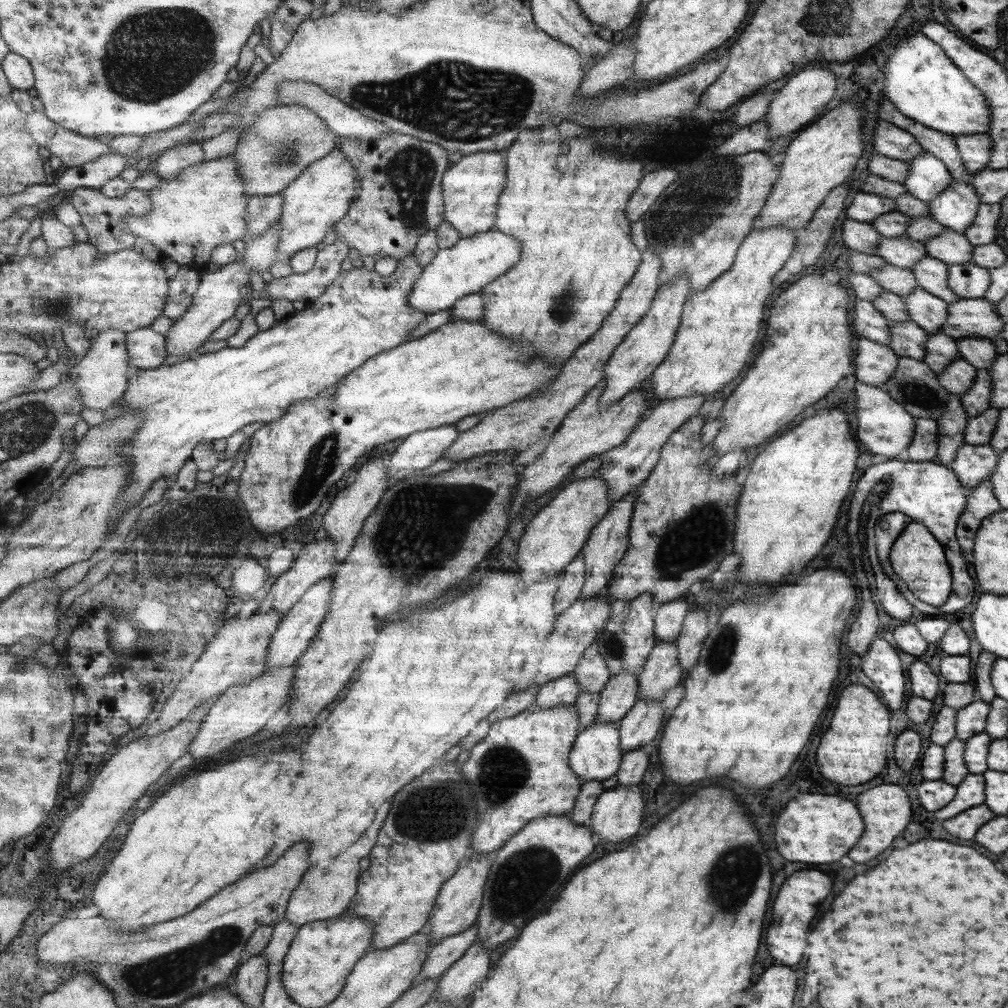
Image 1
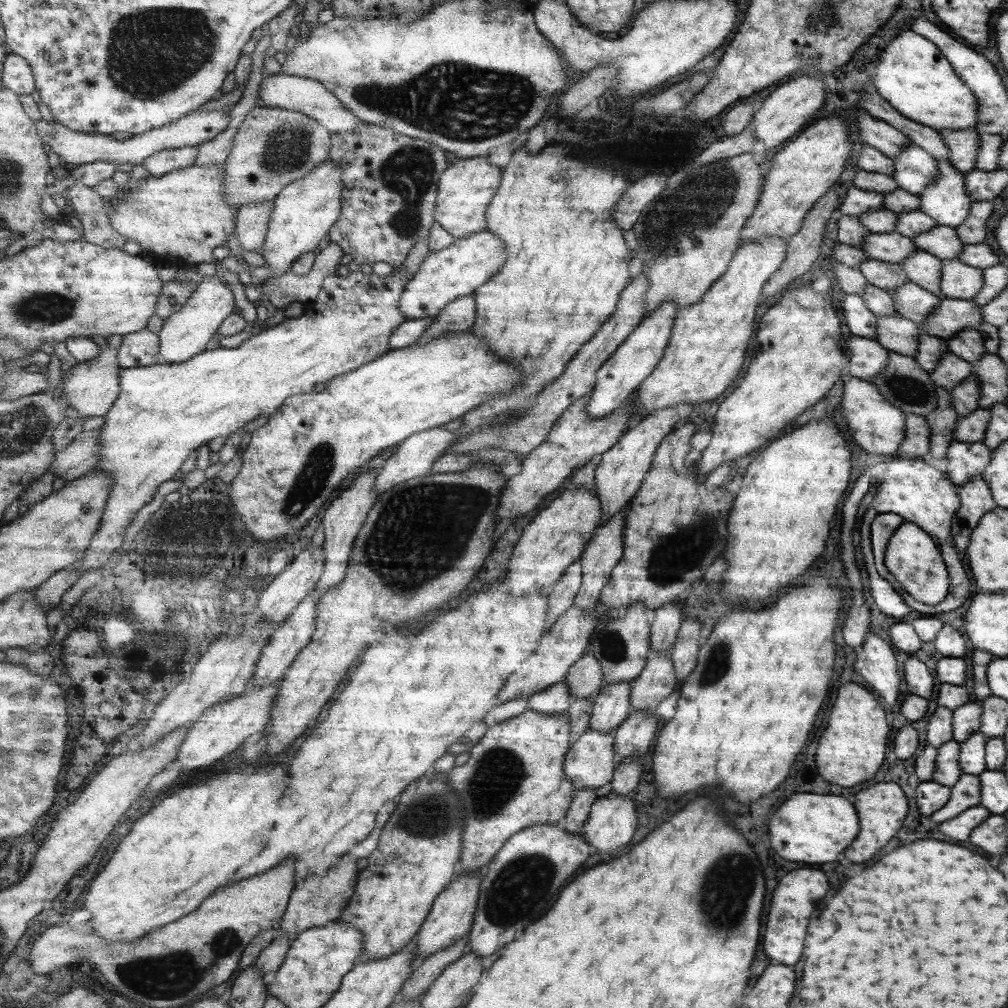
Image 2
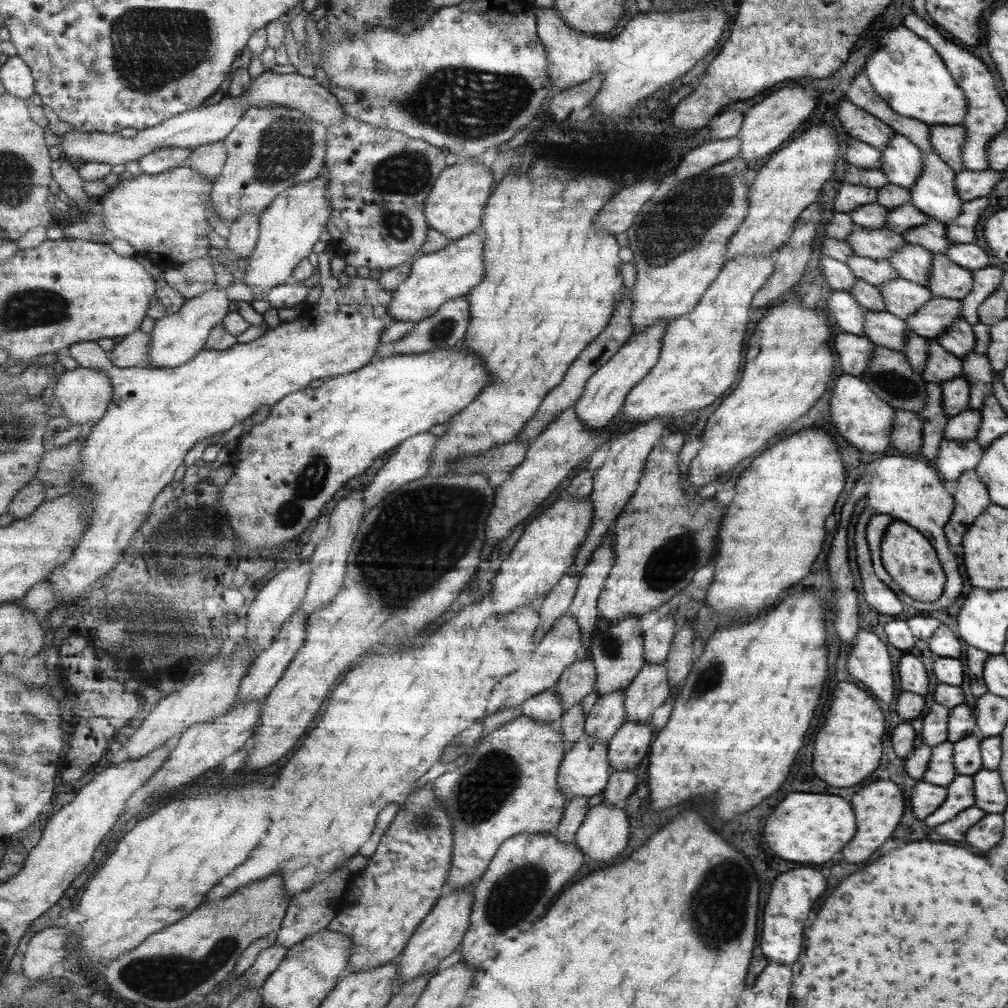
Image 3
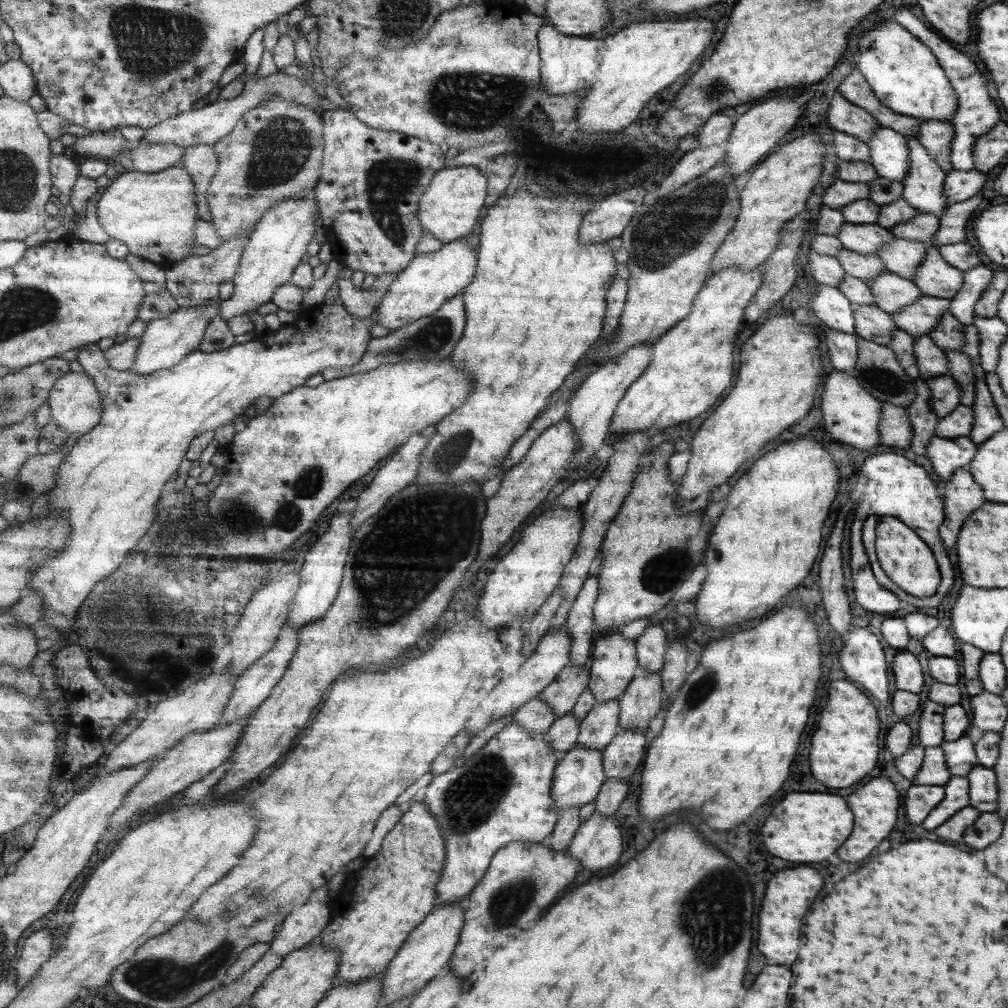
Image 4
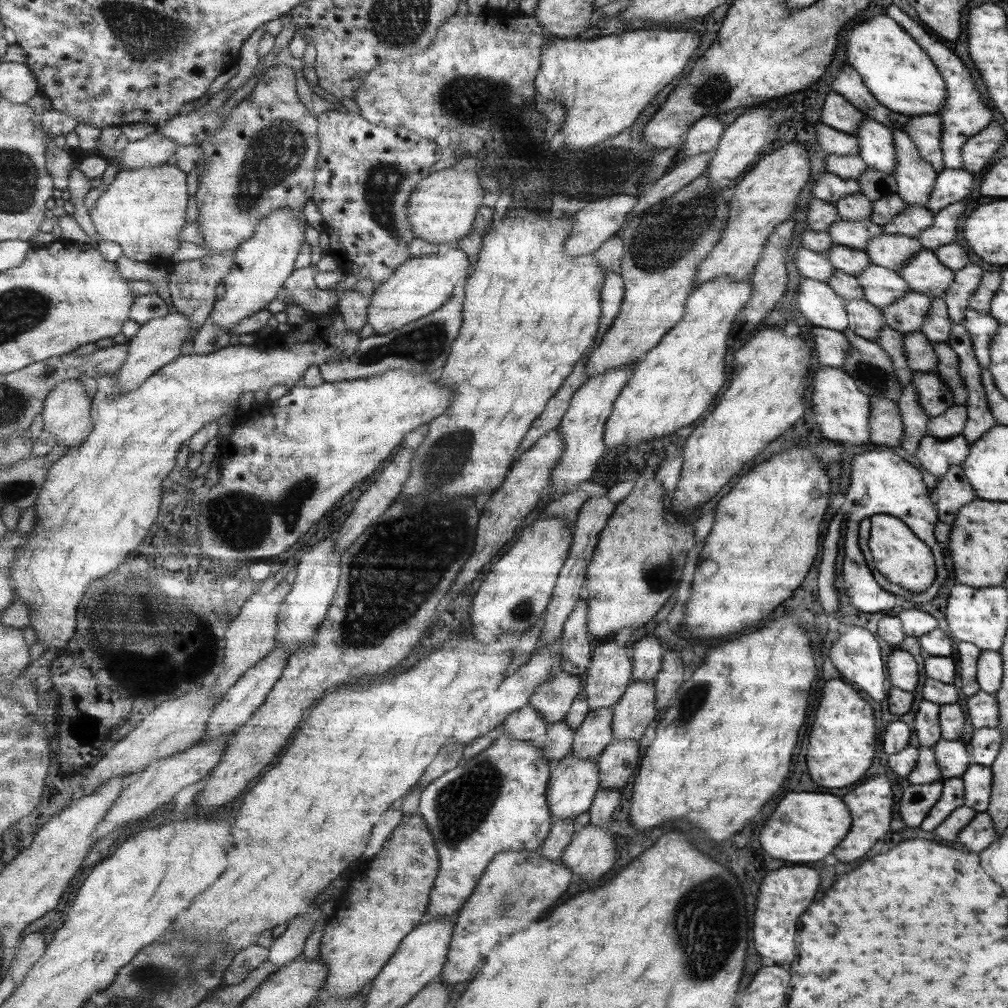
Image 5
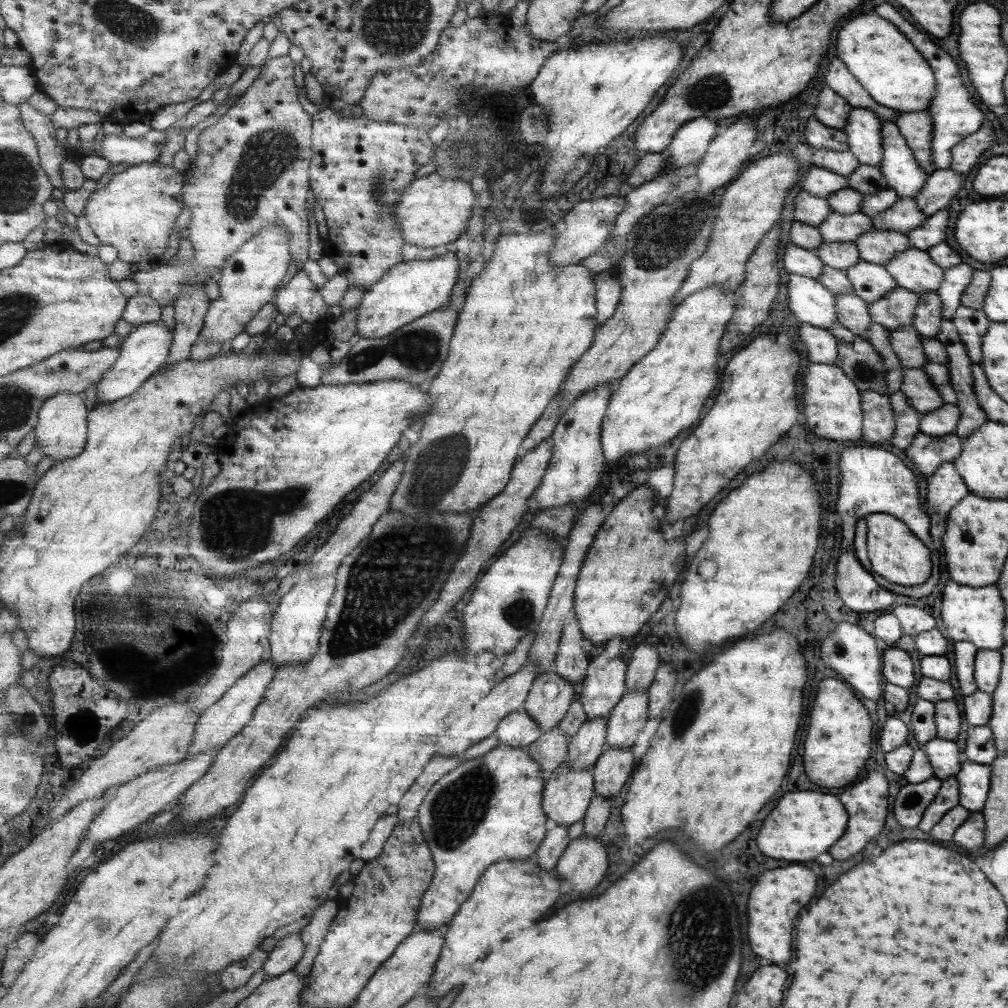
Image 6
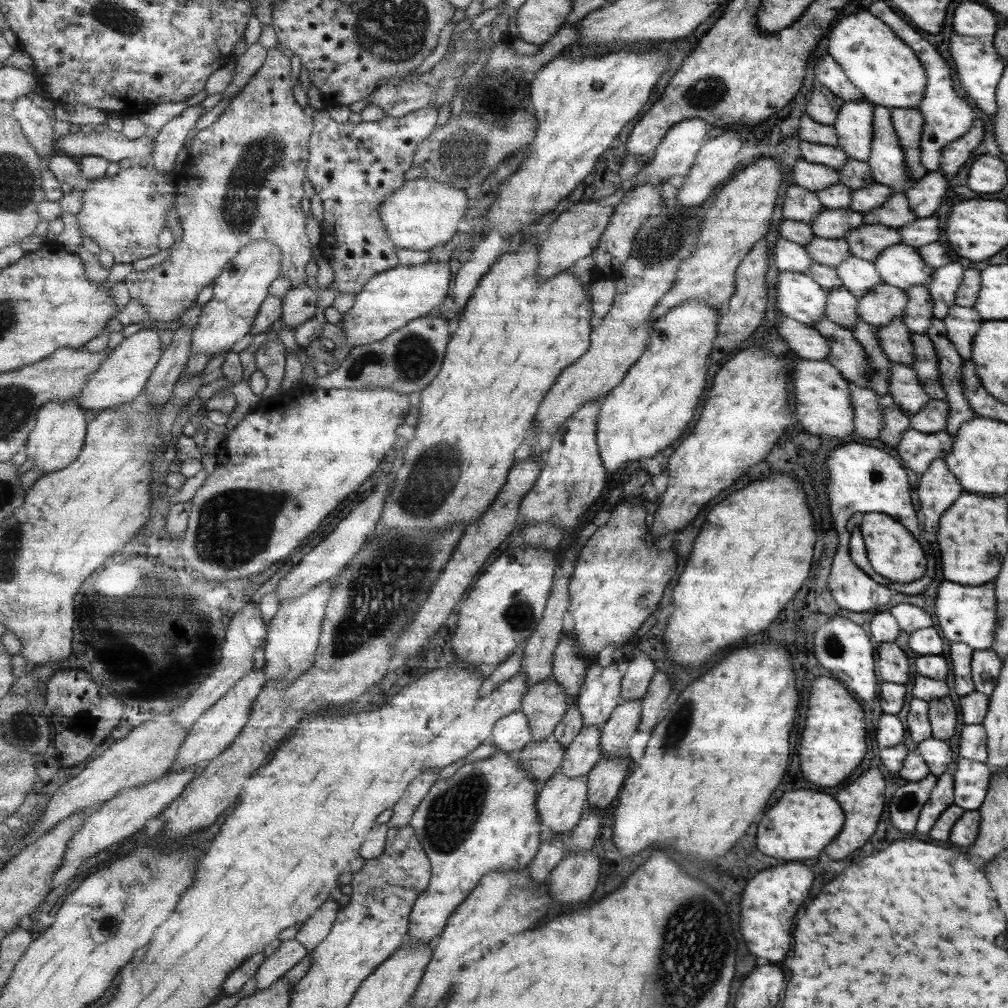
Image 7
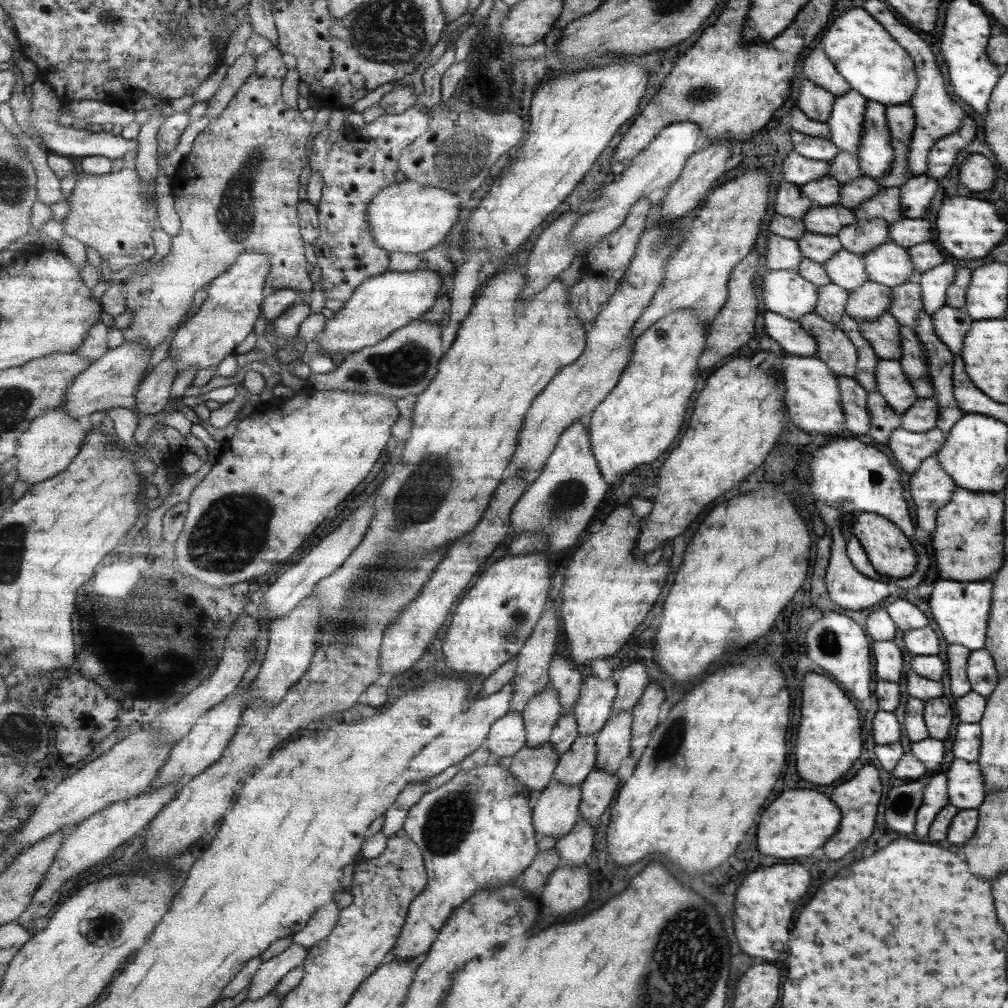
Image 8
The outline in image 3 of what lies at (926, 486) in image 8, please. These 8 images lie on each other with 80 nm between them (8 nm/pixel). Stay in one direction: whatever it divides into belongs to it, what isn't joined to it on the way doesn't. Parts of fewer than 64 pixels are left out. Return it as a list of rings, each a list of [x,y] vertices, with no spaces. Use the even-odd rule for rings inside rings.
[[[966,470],[961,473],[952,487],[954,506],[944,530],[949,546],[953,546],[957,554],[961,554],[963,536],[976,518],[990,505],[990,499],[987,496],[985,485],[980,482],[974,470]]]

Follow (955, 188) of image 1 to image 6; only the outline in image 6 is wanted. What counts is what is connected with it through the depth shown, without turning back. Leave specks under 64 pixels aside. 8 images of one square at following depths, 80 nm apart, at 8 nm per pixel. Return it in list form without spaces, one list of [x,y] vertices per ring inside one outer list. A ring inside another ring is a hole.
[[[884,118],[881,120],[884,156],[877,168],[885,177],[889,189],[900,198],[916,198],[926,185],[928,175],[917,164],[912,150],[901,136],[897,125]]]

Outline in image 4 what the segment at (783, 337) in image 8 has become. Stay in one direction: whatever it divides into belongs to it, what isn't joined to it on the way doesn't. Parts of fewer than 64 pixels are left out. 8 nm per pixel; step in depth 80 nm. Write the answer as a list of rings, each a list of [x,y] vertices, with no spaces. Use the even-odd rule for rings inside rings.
[[[825,329],[823,342],[827,346],[829,364],[834,370],[849,373],[856,368],[859,343],[855,334],[845,334],[838,330]]]

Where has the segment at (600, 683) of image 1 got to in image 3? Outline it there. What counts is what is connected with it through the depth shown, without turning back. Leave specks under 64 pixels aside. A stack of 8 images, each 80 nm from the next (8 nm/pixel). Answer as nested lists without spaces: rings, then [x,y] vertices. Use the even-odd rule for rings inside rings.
[[[591,658],[581,662],[572,662],[560,674],[560,680],[553,686],[553,690],[562,702],[563,710],[567,711],[575,703],[581,702],[584,696],[594,691],[596,684],[596,670]]]

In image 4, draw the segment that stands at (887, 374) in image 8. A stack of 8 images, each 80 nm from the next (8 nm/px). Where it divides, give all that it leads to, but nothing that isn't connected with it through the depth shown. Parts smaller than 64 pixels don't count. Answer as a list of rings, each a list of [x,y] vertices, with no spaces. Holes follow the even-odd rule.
[[[947,374],[938,376],[937,378],[928,378],[927,380],[920,381],[925,381],[927,383],[930,390],[930,407],[934,410],[934,413],[939,419],[952,413],[960,405],[960,396],[962,392],[956,379],[952,376]]]

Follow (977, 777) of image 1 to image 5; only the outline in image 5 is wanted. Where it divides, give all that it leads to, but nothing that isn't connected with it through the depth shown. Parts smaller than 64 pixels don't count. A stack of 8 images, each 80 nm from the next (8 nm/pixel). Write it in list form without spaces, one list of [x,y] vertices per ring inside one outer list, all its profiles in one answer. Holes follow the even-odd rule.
[[[960,777],[943,779],[942,786],[942,796],[932,806],[933,814],[929,814],[929,818],[925,818],[925,826],[919,826],[925,832],[931,832],[935,826],[945,821],[954,810],[964,804],[964,782]]]

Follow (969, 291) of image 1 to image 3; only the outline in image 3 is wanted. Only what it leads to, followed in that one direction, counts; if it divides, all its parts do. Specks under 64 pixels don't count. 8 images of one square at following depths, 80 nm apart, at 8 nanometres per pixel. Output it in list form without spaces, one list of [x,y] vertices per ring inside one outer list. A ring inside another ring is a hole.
[[[943,253],[932,254],[932,270],[925,287],[933,296],[939,298],[965,298],[973,286],[973,273],[969,269],[954,263]]]

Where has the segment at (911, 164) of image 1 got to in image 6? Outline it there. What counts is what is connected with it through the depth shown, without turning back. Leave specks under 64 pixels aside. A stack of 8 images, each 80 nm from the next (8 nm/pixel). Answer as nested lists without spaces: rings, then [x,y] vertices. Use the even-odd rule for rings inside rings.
[[[852,108],[848,120],[842,128],[847,135],[848,151],[859,161],[859,164],[879,166],[884,156],[882,149],[883,135],[881,120],[873,110]]]

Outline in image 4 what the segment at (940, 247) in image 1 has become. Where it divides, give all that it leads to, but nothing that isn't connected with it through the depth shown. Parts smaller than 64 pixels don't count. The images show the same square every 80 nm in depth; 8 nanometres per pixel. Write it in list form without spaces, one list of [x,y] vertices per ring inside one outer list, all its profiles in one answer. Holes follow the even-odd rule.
[[[918,212],[913,218],[896,224],[890,229],[894,238],[905,238],[923,242],[926,246],[932,246],[934,232],[937,232],[938,218],[933,214]]]

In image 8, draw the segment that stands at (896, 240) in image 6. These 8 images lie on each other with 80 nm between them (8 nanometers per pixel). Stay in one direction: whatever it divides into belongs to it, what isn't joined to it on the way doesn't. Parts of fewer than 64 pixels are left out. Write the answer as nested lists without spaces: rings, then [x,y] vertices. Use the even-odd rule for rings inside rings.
[[[880,218],[856,220],[849,226],[844,226],[837,236],[842,250],[857,256],[864,256],[880,244],[891,240],[888,223]]]

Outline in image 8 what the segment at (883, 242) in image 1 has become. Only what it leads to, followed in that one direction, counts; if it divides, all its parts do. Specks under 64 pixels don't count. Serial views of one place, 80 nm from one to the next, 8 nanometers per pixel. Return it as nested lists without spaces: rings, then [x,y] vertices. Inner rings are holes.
[[[839,204],[831,206],[812,205],[802,218],[802,225],[813,234],[837,235],[844,226],[855,222],[852,212]]]

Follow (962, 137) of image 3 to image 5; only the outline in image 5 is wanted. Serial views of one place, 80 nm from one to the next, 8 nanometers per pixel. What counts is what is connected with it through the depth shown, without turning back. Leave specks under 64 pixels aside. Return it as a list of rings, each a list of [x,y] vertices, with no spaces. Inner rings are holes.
[[[937,115],[909,117],[903,131],[911,138],[921,158],[926,160],[933,170],[939,172],[945,169],[941,148],[942,122]]]

